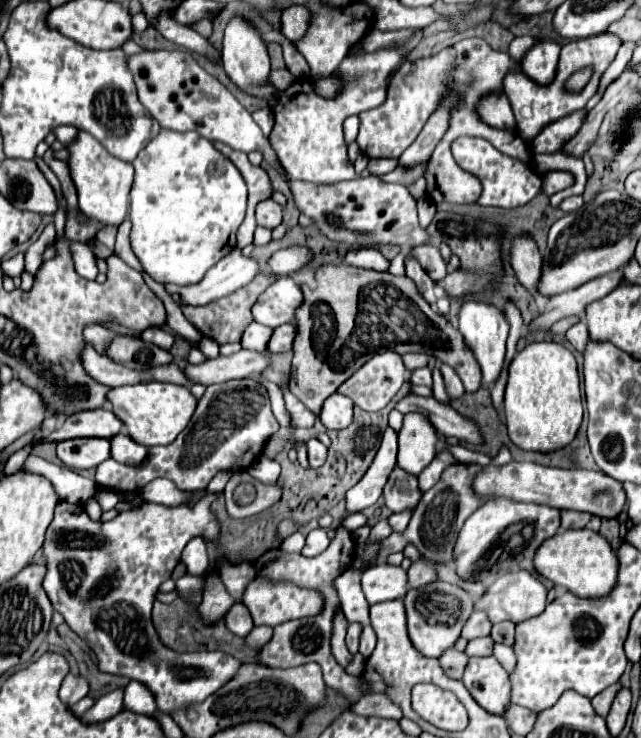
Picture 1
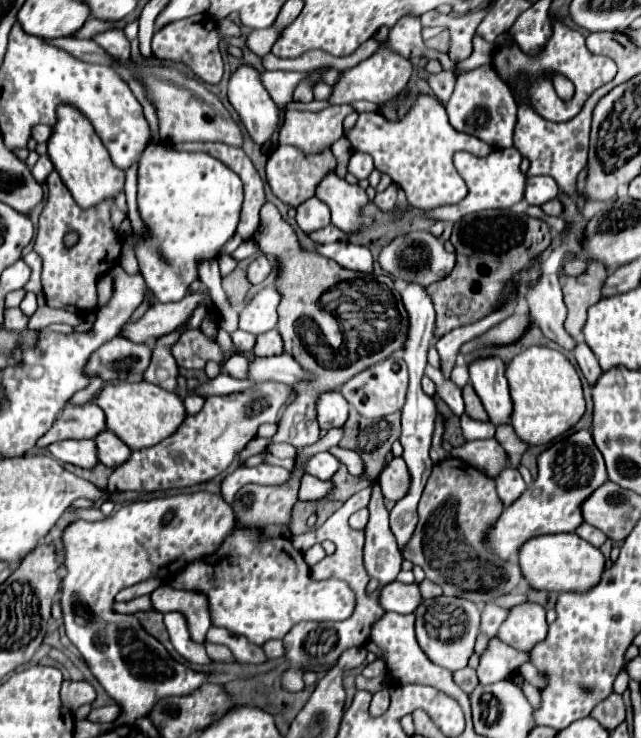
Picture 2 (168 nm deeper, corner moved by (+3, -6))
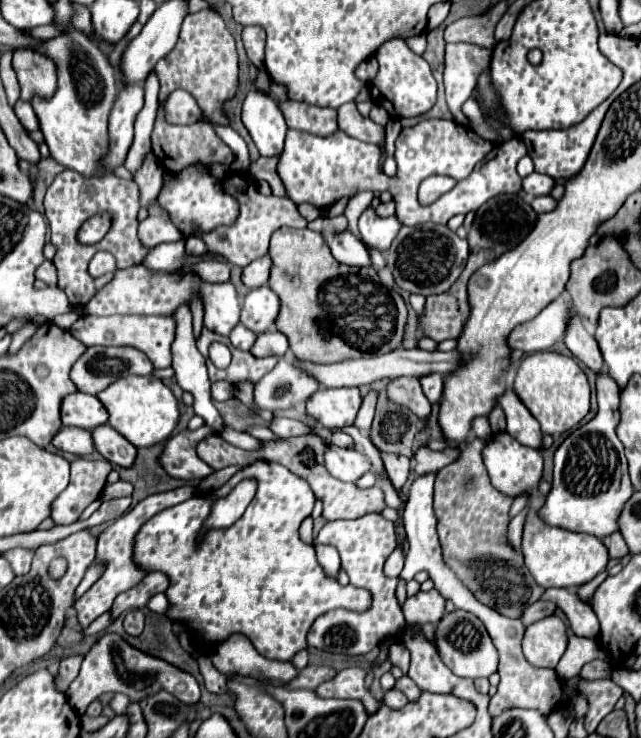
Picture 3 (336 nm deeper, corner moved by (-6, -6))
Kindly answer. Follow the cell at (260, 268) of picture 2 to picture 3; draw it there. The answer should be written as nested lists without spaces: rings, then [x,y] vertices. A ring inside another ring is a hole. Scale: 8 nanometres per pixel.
[[[265,255],[261,259],[255,259],[253,263],[249,263],[245,269],[243,269],[243,283],[249,287],[249,289],[255,289],[255,287],[263,287],[267,285],[269,281],[269,271],[271,271],[271,257]]]

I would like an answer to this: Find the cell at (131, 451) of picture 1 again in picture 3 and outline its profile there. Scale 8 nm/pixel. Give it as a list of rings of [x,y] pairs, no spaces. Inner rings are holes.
[[[99,425],[93,433],[93,443],[95,449],[111,463],[119,467],[131,467],[137,455],[137,449],[123,437],[119,435],[113,427],[109,425]]]

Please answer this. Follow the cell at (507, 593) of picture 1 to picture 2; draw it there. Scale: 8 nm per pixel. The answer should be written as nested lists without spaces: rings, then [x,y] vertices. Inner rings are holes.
[[[524,603],[510,609],[506,623],[502,623],[498,631],[498,639],[506,645],[530,653],[534,645],[544,641],[548,635],[546,611],[542,605]]]

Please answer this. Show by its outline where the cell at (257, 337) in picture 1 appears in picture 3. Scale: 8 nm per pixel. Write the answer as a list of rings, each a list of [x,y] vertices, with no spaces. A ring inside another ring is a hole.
[[[239,323],[239,325],[237,325],[233,331],[231,331],[229,339],[231,339],[233,347],[243,349],[243,351],[249,351],[249,347],[255,343],[257,335],[255,335],[251,329],[247,329],[247,327],[243,327],[243,325]]]

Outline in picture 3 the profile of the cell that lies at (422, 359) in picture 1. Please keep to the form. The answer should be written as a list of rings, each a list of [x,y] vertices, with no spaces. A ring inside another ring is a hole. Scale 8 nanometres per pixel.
[[[475,417],[473,419],[473,425],[471,425],[471,431],[481,437],[481,439],[487,439],[491,435],[491,429],[489,429],[489,421],[487,417]]]

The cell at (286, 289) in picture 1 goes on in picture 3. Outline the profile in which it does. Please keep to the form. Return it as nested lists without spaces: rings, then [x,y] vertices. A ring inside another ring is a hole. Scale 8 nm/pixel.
[[[267,285],[251,289],[243,301],[241,323],[251,331],[255,331],[257,335],[265,333],[275,325],[279,307],[281,307],[279,297]]]

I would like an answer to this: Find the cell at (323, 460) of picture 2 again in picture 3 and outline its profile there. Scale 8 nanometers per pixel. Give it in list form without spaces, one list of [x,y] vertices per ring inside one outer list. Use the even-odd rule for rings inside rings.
[[[329,445],[325,455],[325,467],[331,477],[339,481],[357,481],[363,473],[371,471],[369,459],[355,449],[341,449]]]

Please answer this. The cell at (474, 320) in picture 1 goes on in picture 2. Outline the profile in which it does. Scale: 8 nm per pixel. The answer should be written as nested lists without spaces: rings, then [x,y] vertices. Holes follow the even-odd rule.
[[[498,357],[474,361],[470,365],[470,383],[480,395],[490,421],[496,427],[508,425],[512,419],[512,397],[504,377],[504,363]]]

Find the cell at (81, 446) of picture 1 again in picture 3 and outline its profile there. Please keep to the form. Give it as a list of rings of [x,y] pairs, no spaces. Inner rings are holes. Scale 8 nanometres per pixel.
[[[63,427],[63,429],[55,435],[53,445],[55,445],[59,451],[75,453],[75,455],[79,455],[79,457],[91,455],[91,453],[95,451],[91,433],[85,431],[85,429],[77,429],[77,427]]]

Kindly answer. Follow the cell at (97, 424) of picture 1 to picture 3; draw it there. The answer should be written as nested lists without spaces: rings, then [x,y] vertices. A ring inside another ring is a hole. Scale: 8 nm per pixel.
[[[75,393],[63,399],[61,421],[65,427],[79,427],[93,431],[95,427],[105,425],[109,421],[109,415],[97,397],[91,397],[87,393]]]

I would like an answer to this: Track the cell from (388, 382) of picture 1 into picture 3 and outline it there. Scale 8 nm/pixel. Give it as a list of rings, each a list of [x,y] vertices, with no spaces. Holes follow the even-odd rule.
[[[395,377],[387,383],[385,391],[393,403],[411,409],[417,417],[427,417],[431,413],[431,403],[421,391],[419,377]]]

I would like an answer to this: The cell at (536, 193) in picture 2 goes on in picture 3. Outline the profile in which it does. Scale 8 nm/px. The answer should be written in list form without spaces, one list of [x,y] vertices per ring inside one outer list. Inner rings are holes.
[[[531,173],[529,177],[523,179],[523,191],[527,195],[539,197],[539,195],[549,195],[555,187],[555,179],[551,179],[549,175],[541,175],[541,173]]]

